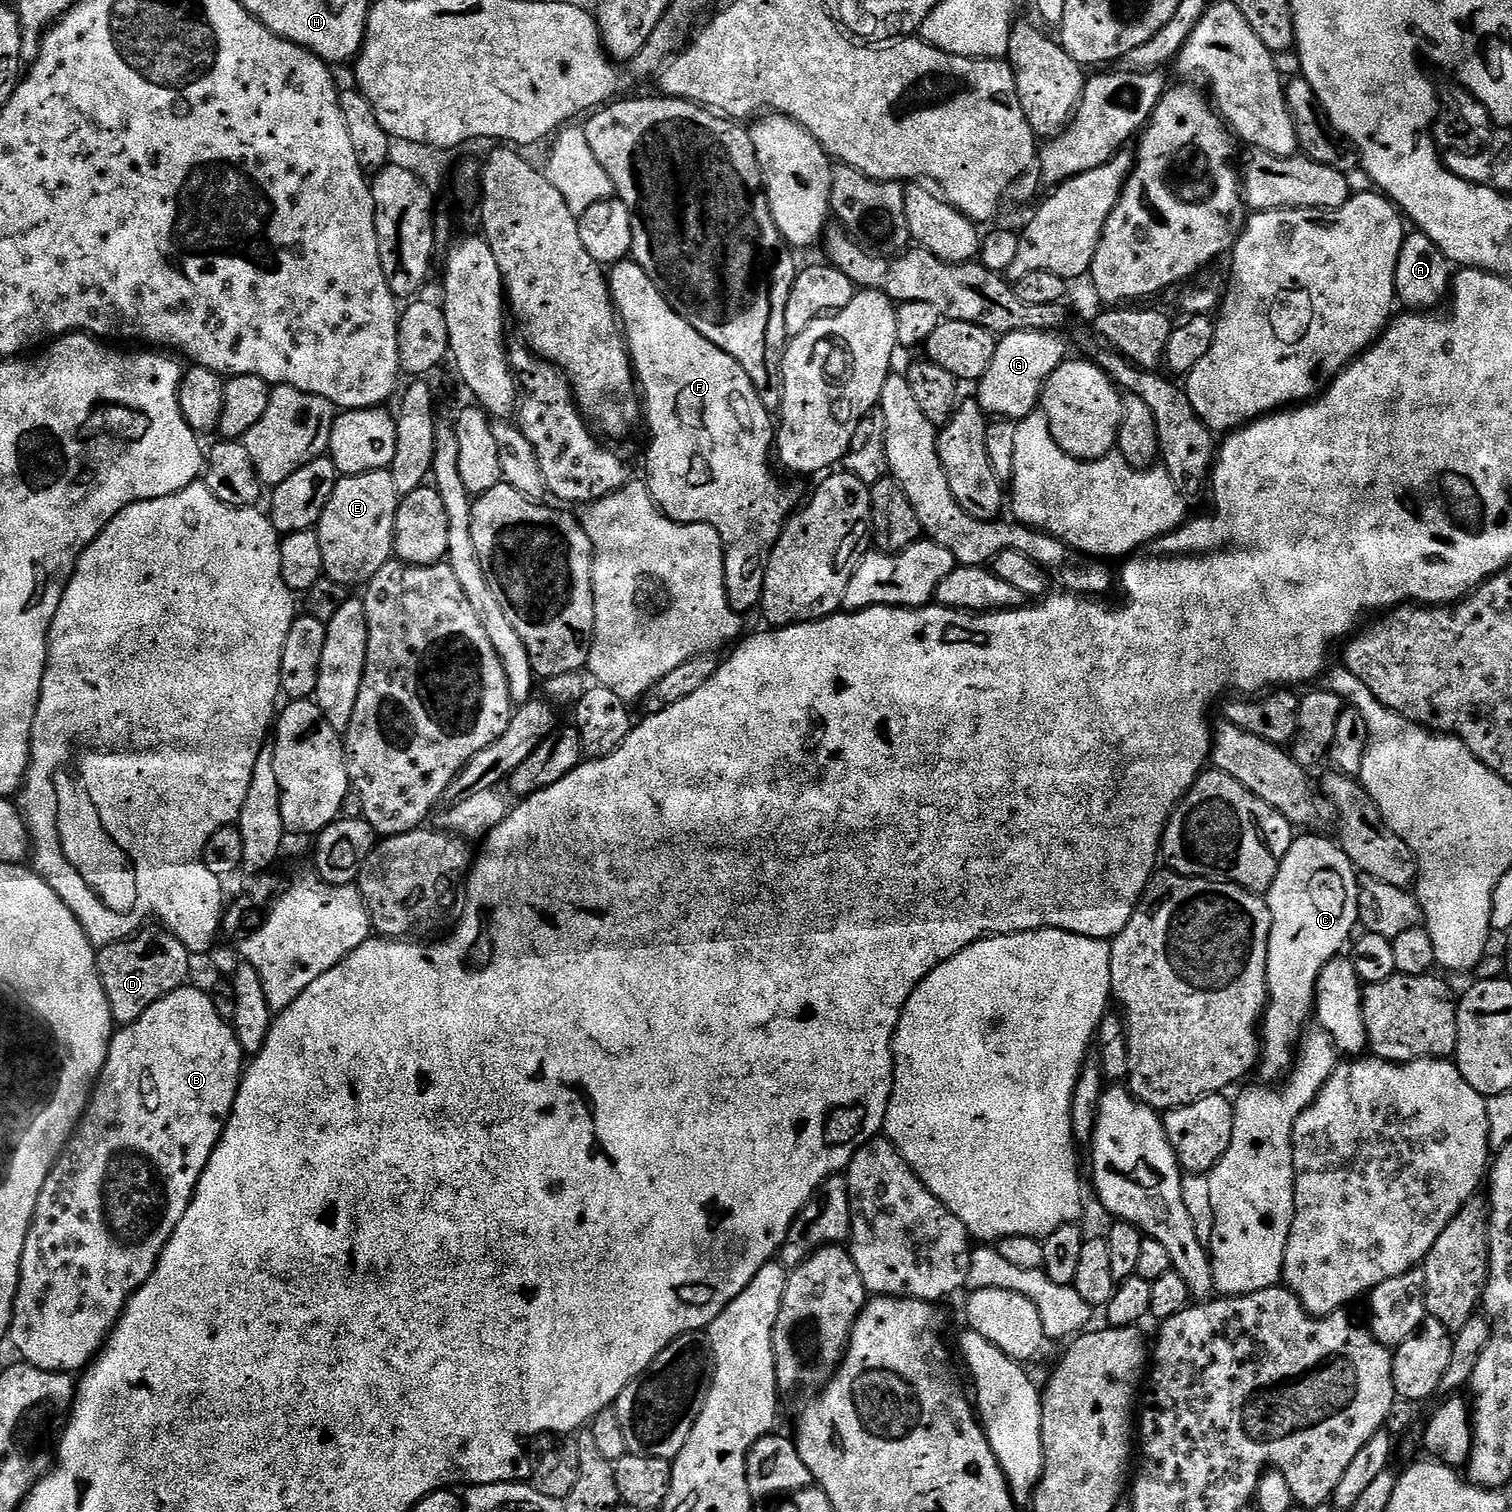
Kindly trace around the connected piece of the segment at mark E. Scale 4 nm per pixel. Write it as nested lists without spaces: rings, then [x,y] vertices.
[[[391,471],[362,473],[337,479],[334,494],[322,510],[320,523],[314,531],[322,546],[325,577],[339,584],[363,586],[388,560],[393,559],[396,511],[402,497],[394,490]]]

